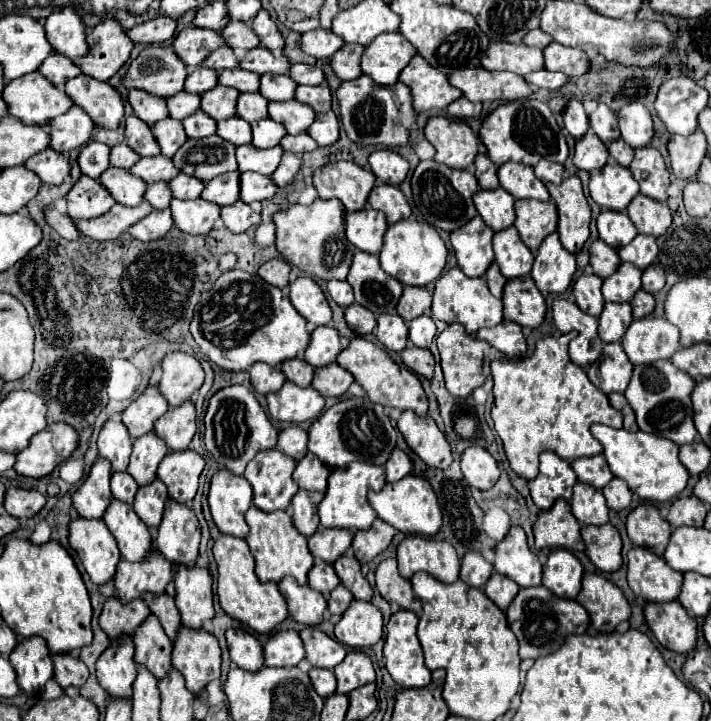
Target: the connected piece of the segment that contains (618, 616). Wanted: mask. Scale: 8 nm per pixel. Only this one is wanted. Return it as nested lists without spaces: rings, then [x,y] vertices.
[[[584,573],[584,579],[582,579],[582,591],[578,593],[576,601],[590,613],[590,621],[592,621],[592,627],[600,633],[610,633],[618,627],[618,623],[622,621],[628,621],[630,619],[630,605],[624,597],[624,593],[608,579],[604,579],[602,575],[596,575],[596,573]]]

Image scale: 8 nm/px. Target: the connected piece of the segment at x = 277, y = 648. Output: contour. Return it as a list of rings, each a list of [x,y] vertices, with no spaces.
[[[278,631],[264,647],[264,665],[294,667],[304,659],[304,647],[296,631]]]

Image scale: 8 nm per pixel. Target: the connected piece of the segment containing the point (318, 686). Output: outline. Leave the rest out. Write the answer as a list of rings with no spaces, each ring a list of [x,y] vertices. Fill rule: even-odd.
[[[314,667],[314,669],[310,669],[308,675],[310,675],[310,681],[320,697],[326,699],[328,695],[332,695],[336,691],[336,677],[330,669],[316,669]]]

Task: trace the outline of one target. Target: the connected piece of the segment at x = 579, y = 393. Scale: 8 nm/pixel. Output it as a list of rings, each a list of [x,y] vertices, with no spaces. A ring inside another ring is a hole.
[[[576,333],[544,337],[536,343],[536,351],[530,357],[490,363],[494,377],[492,421],[504,443],[510,467],[528,481],[538,473],[540,453],[554,451],[568,461],[586,455],[592,457],[602,453],[602,445],[590,435],[590,425],[604,423],[608,427],[622,427],[622,413],[590,383],[584,369],[570,361],[568,343],[574,337]]]

